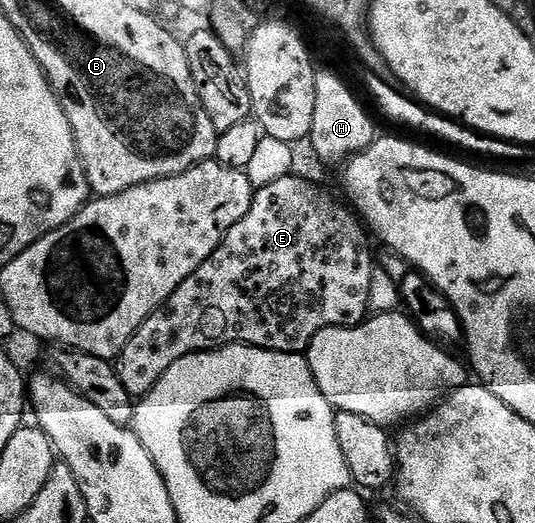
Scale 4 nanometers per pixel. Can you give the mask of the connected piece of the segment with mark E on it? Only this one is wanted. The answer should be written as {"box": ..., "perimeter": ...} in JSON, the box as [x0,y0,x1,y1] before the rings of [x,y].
{"box":[114,175,374,399],"perimeter":[[[289,175],[268,186],[257,188],[252,198],[250,211],[246,211],[246,215],[242,215],[242,219],[238,219],[238,223],[234,223],[234,227],[230,227],[230,231],[224,236],[222,243],[214,251],[214,255],[210,255],[210,259],[206,259],[206,263],[202,263],[202,267],[198,267],[198,271],[194,271],[194,275],[187,277],[178,286],[174,295],[170,295],[167,303],[152,312],[144,320],[142,327],[138,327],[138,331],[134,331],[134,335],[114,361],[118,379],[122,379],[122,387],[126,387],[126,391],[134,399],[146,396],[160,382],[162,375],[170,366],[191,353],[215,349],[222,345],[253,345],[275,353],[304,353],[314,339],[314,335],[318,335],[318,331],[361,325],[369,316],[370,279],[374,272],[374,264],[372,265],[372,253],[368,250],[369,234],[366,232],[361,218],[347,204],[339,205],[322,186],[315,185],[314,182],[307,181],[304,177],[296,176]]]}

